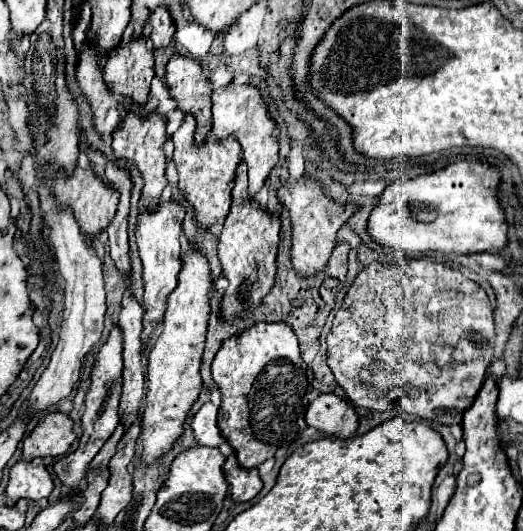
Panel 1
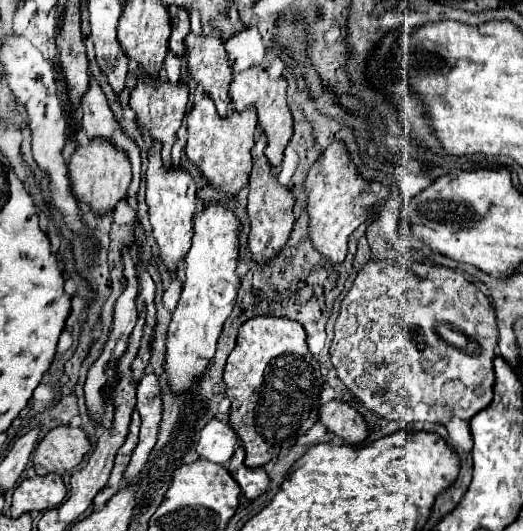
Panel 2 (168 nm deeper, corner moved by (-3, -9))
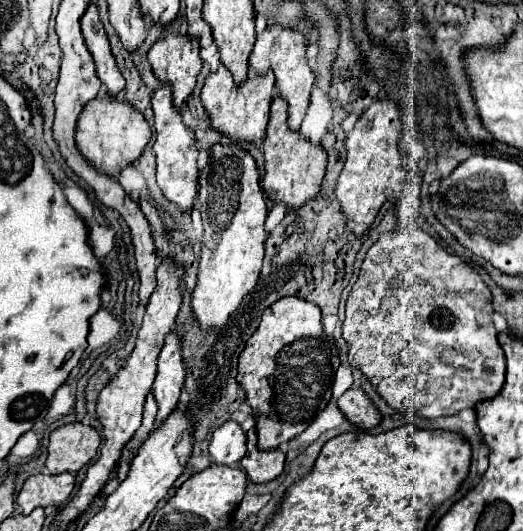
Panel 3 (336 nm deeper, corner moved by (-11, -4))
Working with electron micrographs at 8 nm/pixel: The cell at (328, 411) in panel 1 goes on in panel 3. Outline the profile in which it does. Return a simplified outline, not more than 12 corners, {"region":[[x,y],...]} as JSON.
{"region":[[349,388],[339,410],[361,430],[375,428],[381,412],[361,388]]}

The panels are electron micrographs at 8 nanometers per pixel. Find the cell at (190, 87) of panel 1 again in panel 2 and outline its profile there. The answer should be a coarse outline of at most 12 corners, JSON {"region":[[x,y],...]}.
{"region":[[219,31],[187,35],[187,73],[231,113],[231,65]]}

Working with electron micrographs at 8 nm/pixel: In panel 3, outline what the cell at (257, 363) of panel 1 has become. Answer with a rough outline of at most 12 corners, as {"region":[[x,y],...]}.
{"region":[[319,306],[263,312],[237,374],[257,422],[251,482],[331,400],[335,342]]}

